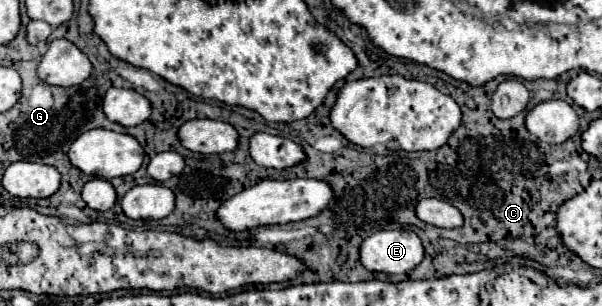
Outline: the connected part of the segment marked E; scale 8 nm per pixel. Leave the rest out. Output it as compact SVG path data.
M376 231L364 239L360 261L368 271L408 273L424 259L424 247L414 231Z

